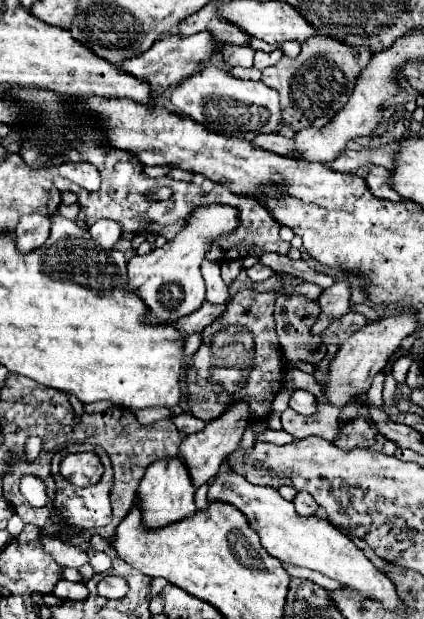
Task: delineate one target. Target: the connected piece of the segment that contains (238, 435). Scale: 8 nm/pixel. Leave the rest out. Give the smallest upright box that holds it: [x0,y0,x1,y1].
[178,403,248,487]

